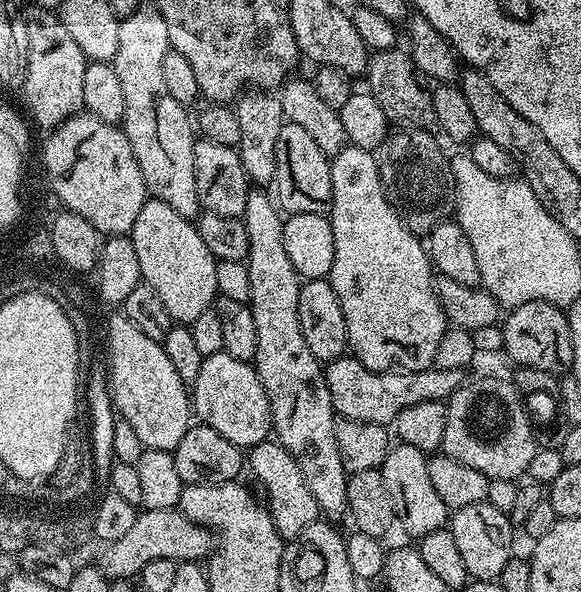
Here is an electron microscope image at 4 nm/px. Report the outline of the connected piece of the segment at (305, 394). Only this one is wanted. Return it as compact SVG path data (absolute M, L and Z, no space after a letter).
M252 188L248 191L246 212L242 219L248 237L248 257L246 265L250 272L250 300L254 324L258 328L258 352L254 359L256 375L268 393L268 407L272 413L272 430L275 441L288 449L296 457L298 468L302 472L302 480L306 480L306 488L310 488L310 496L318 504L321 515L328 520L345 517L348 501L348 471L342 468L342 456L338 456L338 444L334 440L336 418L330 400L330 390L326 388L324 366L306 348L306 339L302 337L302 324L298 324L298 292L302 285L300 273L290 264L290 256L286 256L286 244L282 244L282 228L284 218L274 201L273 195L264 188Z

